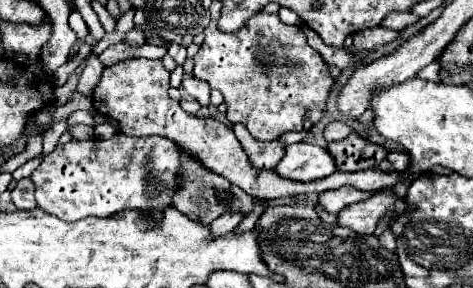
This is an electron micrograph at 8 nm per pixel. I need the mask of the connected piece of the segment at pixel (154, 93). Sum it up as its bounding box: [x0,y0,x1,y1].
[93,58,407,198]

